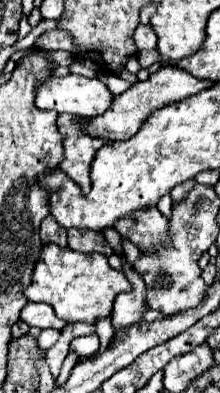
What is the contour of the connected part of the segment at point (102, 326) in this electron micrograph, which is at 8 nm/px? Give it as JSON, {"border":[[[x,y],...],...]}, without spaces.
{"border":[[[111,317],[99,318],[95,323],[95,327],[95,332],[98,335],[99,340],[101,340],[99,352],[104,352],[109,346],[110,340],[112,340],[114,336]]]}

